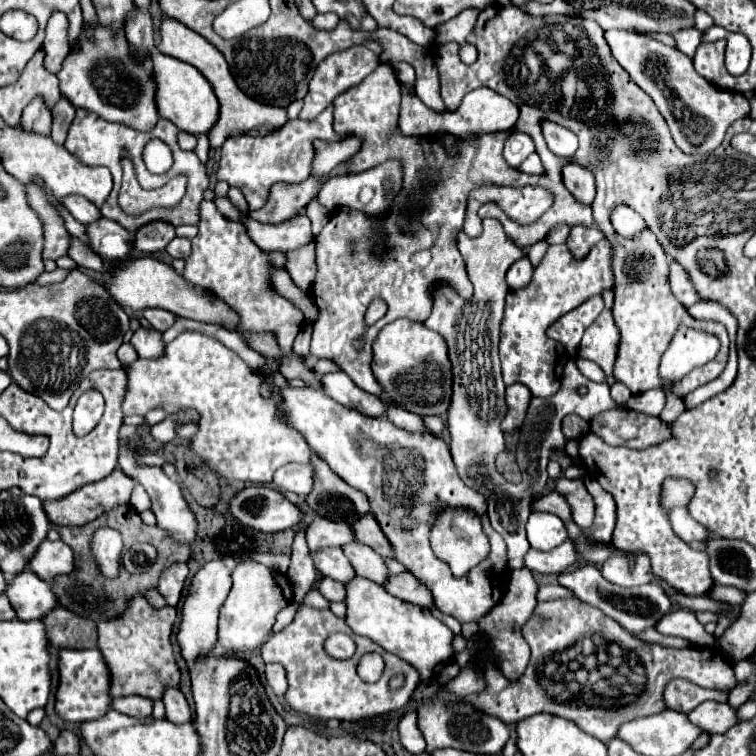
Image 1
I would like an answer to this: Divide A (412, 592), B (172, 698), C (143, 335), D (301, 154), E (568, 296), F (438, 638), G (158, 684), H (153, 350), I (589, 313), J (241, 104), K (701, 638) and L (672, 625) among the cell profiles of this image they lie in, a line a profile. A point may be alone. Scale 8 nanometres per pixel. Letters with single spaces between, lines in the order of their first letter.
A
B
C H
D
E
F
G
I
J
K L

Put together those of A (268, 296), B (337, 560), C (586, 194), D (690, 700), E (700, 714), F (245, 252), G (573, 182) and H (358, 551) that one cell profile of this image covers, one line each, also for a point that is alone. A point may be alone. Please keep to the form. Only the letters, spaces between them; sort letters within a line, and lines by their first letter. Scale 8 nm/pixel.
A F
B
C G
D
E
H

